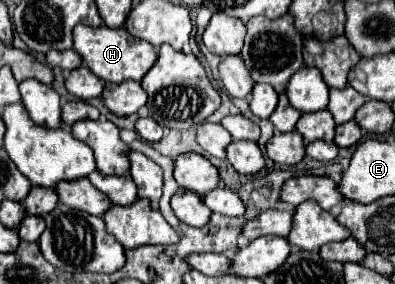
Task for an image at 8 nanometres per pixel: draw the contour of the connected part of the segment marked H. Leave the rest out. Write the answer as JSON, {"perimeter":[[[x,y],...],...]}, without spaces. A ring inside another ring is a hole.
{"perimeter":[[[77,24],[73,28],[73,40],[75,40],[73,46],[75,52],[83,58],[89,70],[93,70],[93,74],[97,74],[105,82],[115,82],[115,84],[123,80],[141,82],[157,60],[157,50],[149,42],[131,36],[125,28],[107,28],[107,26],[91,28],[85,24]],[[127,76],[139,76],[139,78],[127,78]]]}

